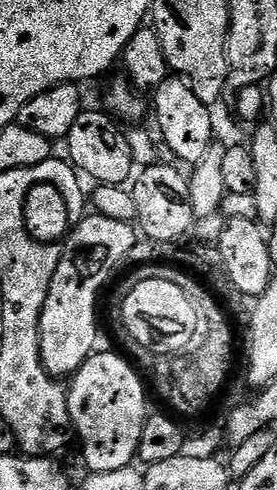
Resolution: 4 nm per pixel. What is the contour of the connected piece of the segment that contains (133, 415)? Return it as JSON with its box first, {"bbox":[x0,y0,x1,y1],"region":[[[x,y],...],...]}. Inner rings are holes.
{"bbox":[68,351,148,473],"region":[[[101,351],[90,354],[69,382],[68,407],[70,424],[76,434],[76,441],[82,444],[82,457],[86,460],[87,470],[90,473],[111,473],[129,469],[135,464],[140,447],[140,431],[144,431],[144,423],[148,416],[146,389],[142,386],[137,371],[120,354],[101,353]]]}

